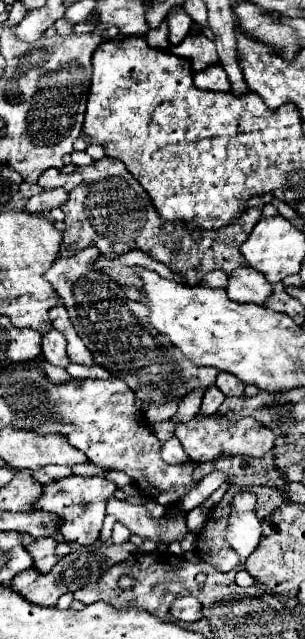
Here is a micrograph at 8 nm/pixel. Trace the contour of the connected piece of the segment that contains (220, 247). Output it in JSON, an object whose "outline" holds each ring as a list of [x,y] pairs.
{"outline":[[[104,157],[96,163],[92,163],[90,167],[76,167],[76,171],[82,173],[84,177],[84,183],[76,189],[70,191],[68,195],[68,203],[62,207],[64,211],[64,225],[66,225],[66,231],[62,233],[64,239],[62,239],[62,247],[60,247],[60,255],[62,257],[68,257],[68,255],[74,255],[76,251],[84,249],[86,245],[96,245],[100,249],[102,255],[120,255],[124,251],[130,251],[130,249],[140,249],[148,255],[152,255],[156,261],[164,263],[170,271],[174,271],[176,275],[180,275],[186,283],[200,283],[202,277],[210,271],[224,271],[224,273],[232,273],[236,271],[238,267],[244,267],[246,261],[242,259],[242,253],[240,253],[240,247],[242,243],[248,239],[252,227],[260,221],[260,215],[262,215],[262,207],[252,207],[252,199],[246,203],[246,209],[240,213],[240,217],[232,219],[226,227],[220,227],[220,229],[190,229],[186,223],[182,221],[166,221],[158,215],[158,211],[154,209],[154,205],[150,203],[148,195],[144,193],[144,187],[128,173],[128,169],[124,167],[124,163],[120,163],[118,159],[110,159],[110,157]]]}

